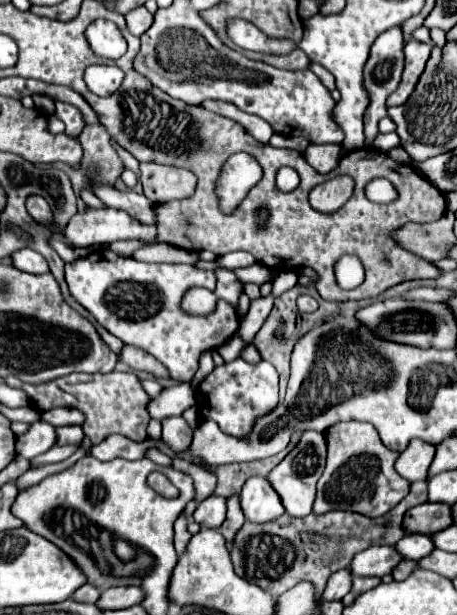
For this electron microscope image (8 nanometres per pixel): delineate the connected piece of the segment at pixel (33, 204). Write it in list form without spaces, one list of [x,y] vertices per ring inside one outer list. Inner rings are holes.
[[[31,195],[29,203],[27,203],[27,211],[39,223],[49,223],[49,219],[51,219],[51,209],[49,209],[49,205],[47,205],[47,201],[43,197]]]

